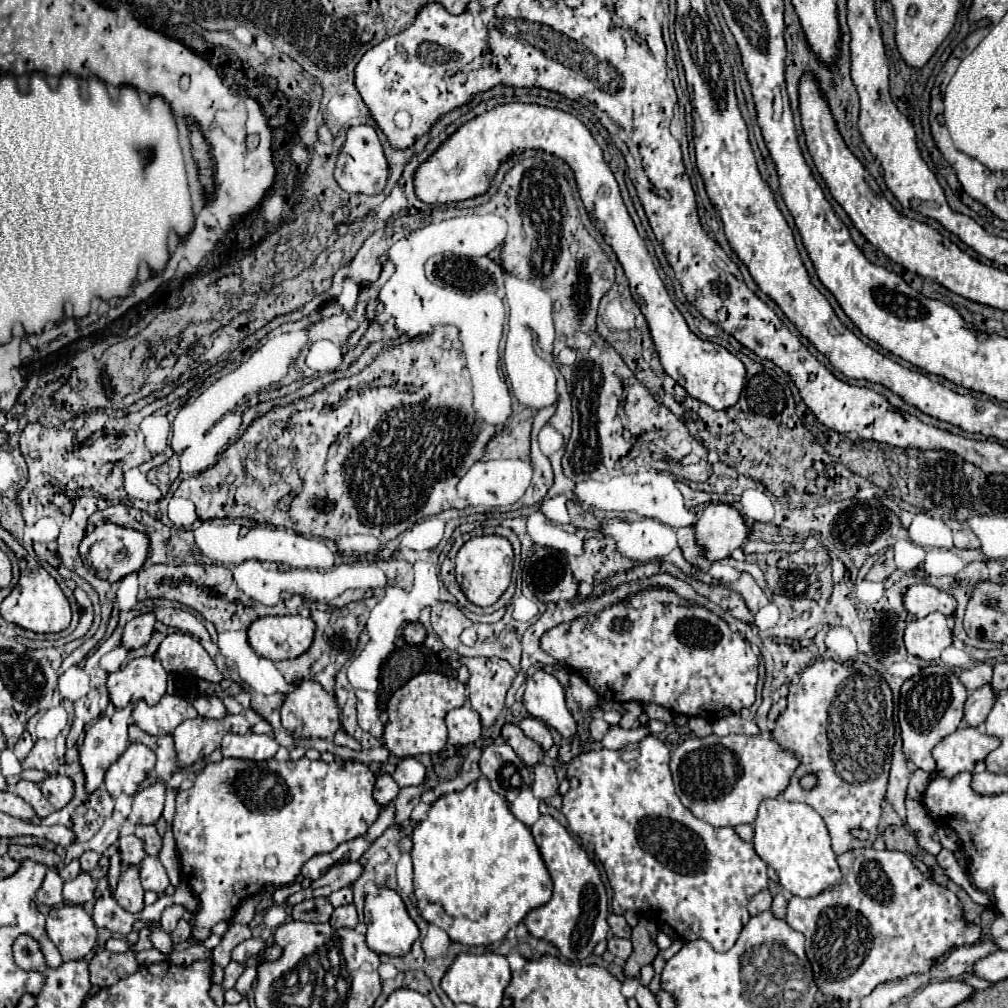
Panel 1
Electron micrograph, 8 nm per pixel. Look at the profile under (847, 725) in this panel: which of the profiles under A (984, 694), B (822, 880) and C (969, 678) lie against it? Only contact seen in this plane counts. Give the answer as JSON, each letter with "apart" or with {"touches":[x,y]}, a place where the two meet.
{"A":"apart","B":{"touches":[818,814]},"C":"apart"}

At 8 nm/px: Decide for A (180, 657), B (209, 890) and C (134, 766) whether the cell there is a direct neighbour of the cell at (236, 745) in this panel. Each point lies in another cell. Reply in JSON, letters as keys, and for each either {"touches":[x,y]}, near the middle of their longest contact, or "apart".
{"A":"apart","B":{"touches":[249,758]},"C":"apart"}

